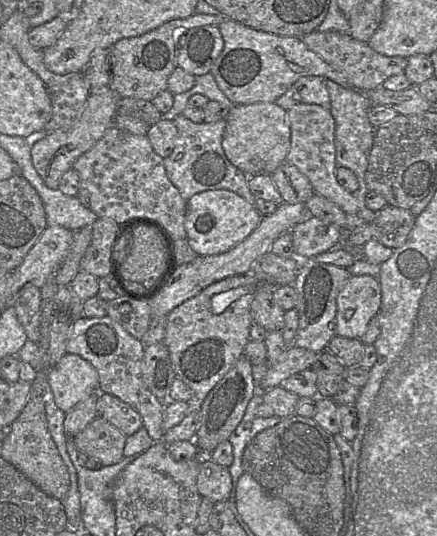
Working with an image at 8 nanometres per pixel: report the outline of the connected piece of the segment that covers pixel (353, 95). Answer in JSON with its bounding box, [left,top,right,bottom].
[326,79,376,223]

